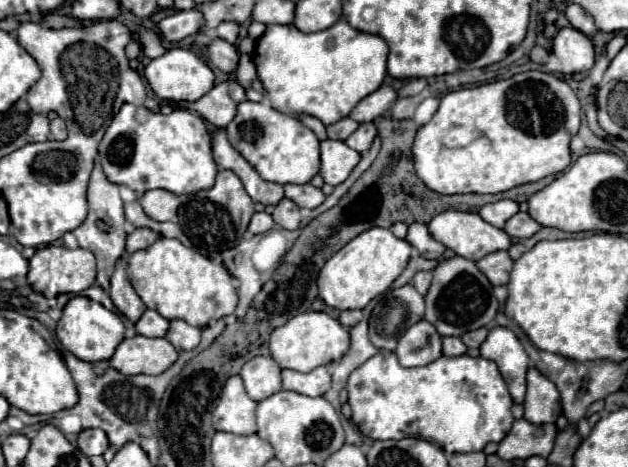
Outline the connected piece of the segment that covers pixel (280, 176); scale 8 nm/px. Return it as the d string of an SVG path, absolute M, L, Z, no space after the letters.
M243 101L237 105L235 119L227 125L229 143L259 171L267 181L285 183L309 183L319 173L319 139L299 119L275 111L269 103Z

